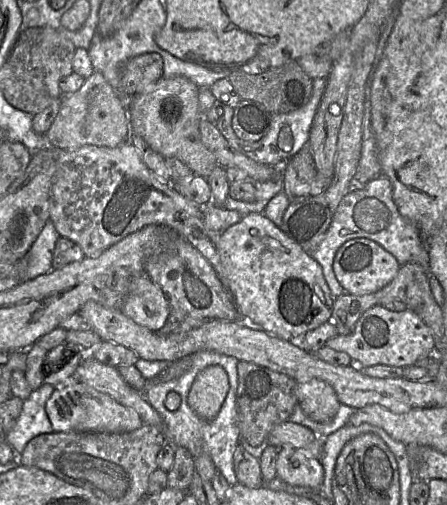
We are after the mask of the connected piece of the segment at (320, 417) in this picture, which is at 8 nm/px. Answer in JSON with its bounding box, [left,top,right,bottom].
[295,379,340,422]

